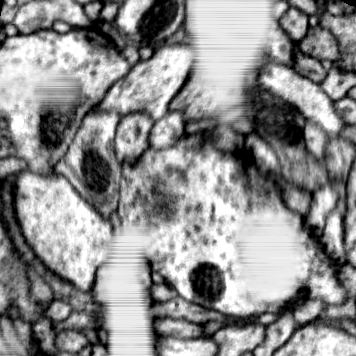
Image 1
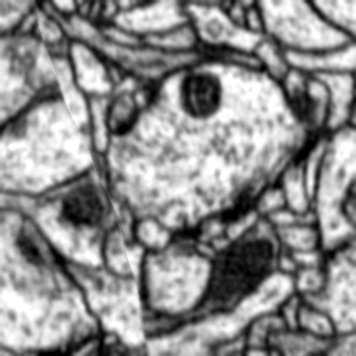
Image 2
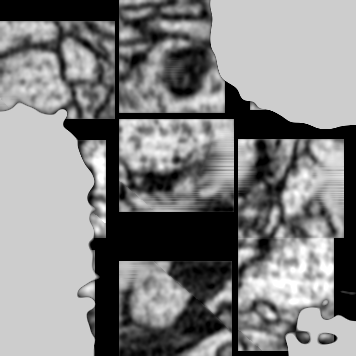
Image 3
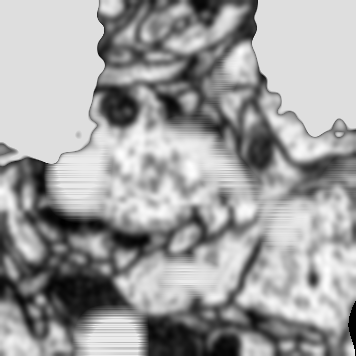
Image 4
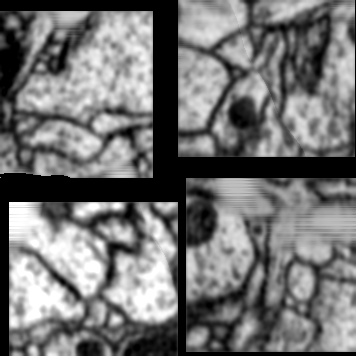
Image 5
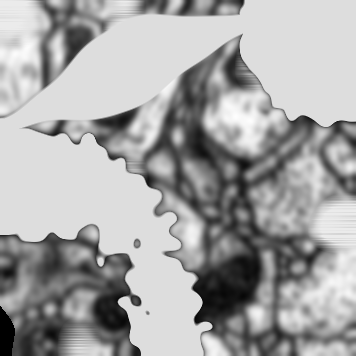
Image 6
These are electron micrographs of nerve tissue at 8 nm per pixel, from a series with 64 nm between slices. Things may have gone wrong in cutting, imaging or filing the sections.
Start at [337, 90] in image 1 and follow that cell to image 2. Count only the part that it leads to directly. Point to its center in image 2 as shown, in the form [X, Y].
[317, 323]

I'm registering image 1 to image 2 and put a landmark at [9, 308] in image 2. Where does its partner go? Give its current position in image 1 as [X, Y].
[34, 67]

